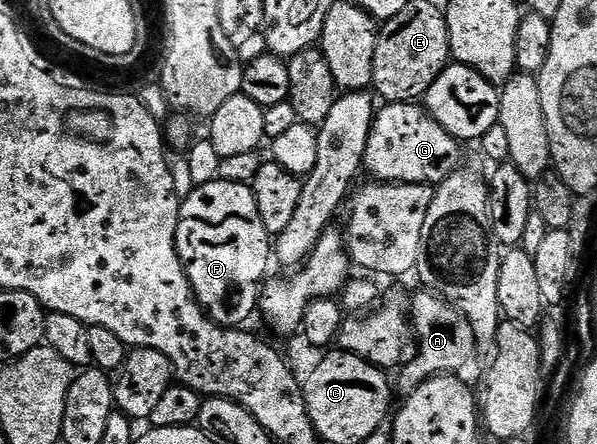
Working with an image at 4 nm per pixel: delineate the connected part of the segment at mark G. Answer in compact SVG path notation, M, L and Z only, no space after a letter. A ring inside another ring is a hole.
M395 101L381 106L374 114L368 147L362 160L365 172L375 181L400 181L403 185L438 184L459 168L459 142L436 119L432 119L421 104Z

